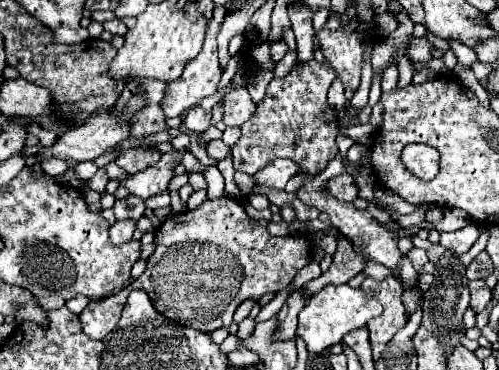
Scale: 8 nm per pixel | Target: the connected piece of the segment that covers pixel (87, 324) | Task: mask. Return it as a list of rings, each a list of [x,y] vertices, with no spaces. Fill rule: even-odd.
[[[205,199],[197,209],[175,213],[155,231],[155,253],[147,259],[145,273],[115,295],[91,301],[79,315],[85,335],[105,339],[117,323],[127,295],[133,289],[147,291],[153,307],[167,319],[203,333],[229,327],[235,309],[245,301],[259,301],[267,291],[287,287],[297,271],[311,263],[311,239],[307,235],[271,237],[267,221],[255,221],[237,199]]]

